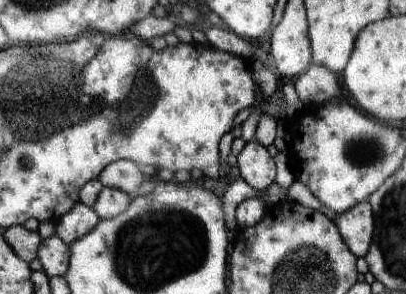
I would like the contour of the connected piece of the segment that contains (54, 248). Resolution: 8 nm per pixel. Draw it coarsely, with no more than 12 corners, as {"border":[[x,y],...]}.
{"border":[[57,235],[42,240],[35,266],[64,277],[69,246]]}

